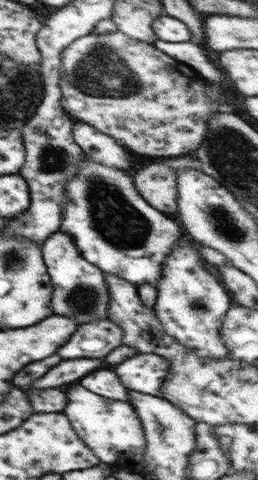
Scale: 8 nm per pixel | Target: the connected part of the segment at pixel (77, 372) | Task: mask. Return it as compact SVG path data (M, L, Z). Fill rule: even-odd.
M91 358L63 360L63 362L59 362L59 366L51 368L41 378L41 382L35 380L29 388L57 388L57 386L63 386L63 384L75 382L75 380L87 376L89 372L93 372L93 370L97 370L101 366L103 366L103 360L101 358L97 358L97 360L91 360Z

